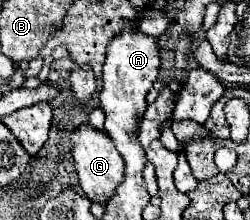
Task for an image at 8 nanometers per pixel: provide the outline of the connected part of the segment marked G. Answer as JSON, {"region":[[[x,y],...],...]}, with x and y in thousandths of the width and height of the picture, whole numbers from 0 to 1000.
{"region":[[[332,573],[308,582],[284,609],[284,664],[292,664],[292,718],[300,718],[300,764],[308,764],[308,800],[316,800],[316,836],[340,873],[340,891],[364,918],[396,918],[420,927],[468,864],[468,845],[492,827],[492,718],[468,700],[444,627],[420,600],[396,600],[364,573]]]}

